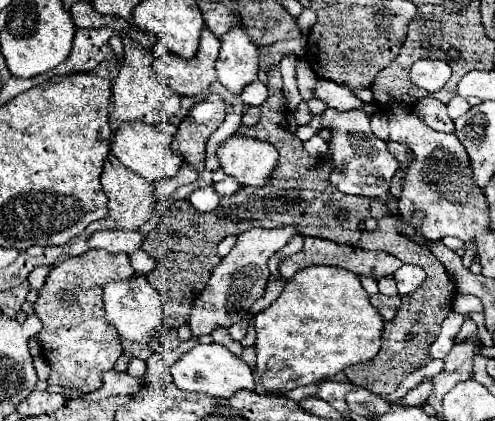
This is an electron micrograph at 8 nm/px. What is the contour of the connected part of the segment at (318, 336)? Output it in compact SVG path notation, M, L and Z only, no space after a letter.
M310 266L286 282L284 292L254 318L256 326L256 392L284 394L342 372L346 366L372 360L380 350L384 320L370 304L360 278L338 266Z

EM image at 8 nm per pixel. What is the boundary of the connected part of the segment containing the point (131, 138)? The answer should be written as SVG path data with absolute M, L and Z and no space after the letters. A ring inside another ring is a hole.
M140 122L124 124L118 128L118 132L114 132L112 152L126 168L130 168L132 172L136 172L138 176L142 176L150 182L172 178L172 176L176 176L178 168L182 166L182 156L176 154L176 150L172 148L172 136L164 134L158 126L146 126Z

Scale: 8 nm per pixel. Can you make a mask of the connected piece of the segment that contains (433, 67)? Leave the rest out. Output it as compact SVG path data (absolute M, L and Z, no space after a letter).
M418 60L410 70L410 80L428 92L444 88L448 78L450 78L450 68L446 62L440 60Z

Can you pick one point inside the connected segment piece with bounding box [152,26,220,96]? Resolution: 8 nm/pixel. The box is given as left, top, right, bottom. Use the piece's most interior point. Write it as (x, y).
(188, 76)

